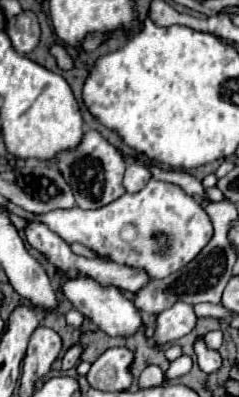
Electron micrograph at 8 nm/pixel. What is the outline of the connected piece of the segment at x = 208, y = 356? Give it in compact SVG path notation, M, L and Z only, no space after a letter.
M203 341L195 343L195 353L197 353L197 363L199 363L201 371L205 371L205 373L215 373L223 365L223 359L221 359L219 351L207 349Z

